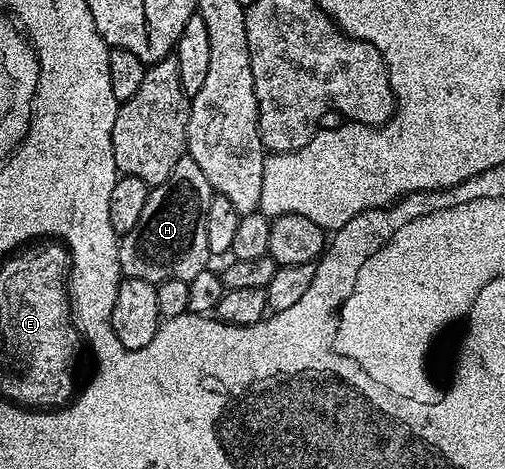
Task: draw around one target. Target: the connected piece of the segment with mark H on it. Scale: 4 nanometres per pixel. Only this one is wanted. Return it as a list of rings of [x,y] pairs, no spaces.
[[[184,157],[172,168],[168,180],[164,184],[153,187],[148,196],[148,204],[144,204],[144,212],[140,215],[140,221],[132,232],[121,235],[118,244],[120,256],[120,268],[123,278],[139,278],[155,284],[164,280],[184,280],[190,282],[192,276],[207,269],[208,260],[212,255],[208,248],[208,236],[204,232],[204,216],[208,212],[208,204],[212,197],[212,191],[208,184],[208,176],[200,172],[200,164],[196,160]]]

